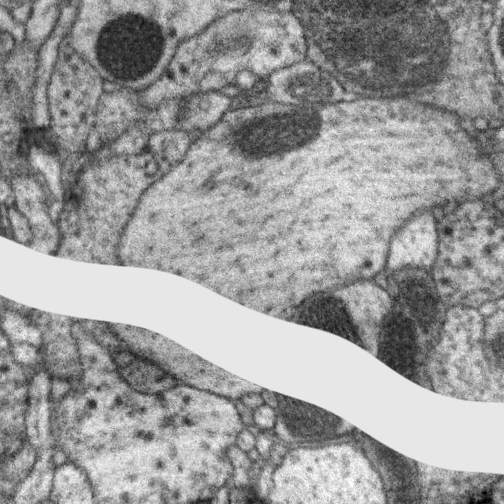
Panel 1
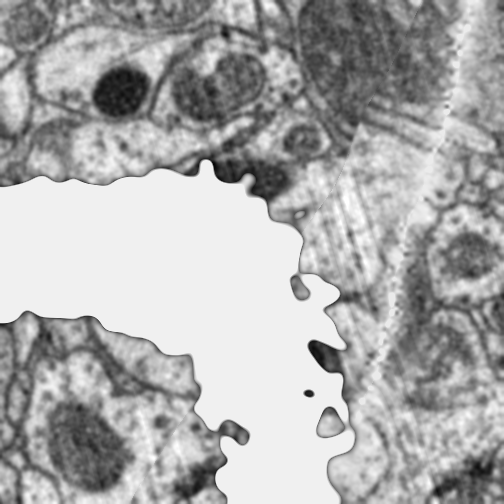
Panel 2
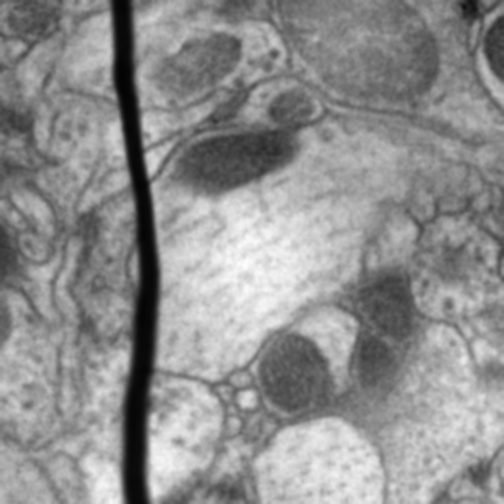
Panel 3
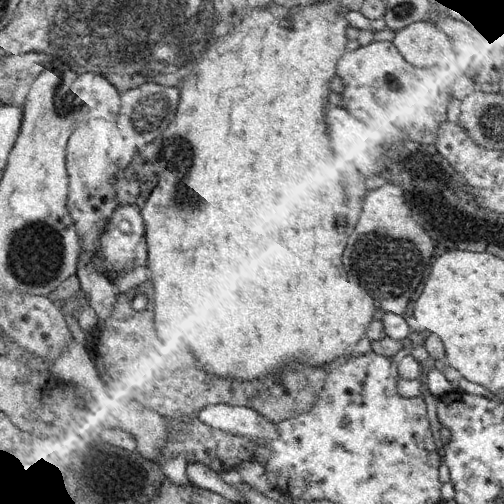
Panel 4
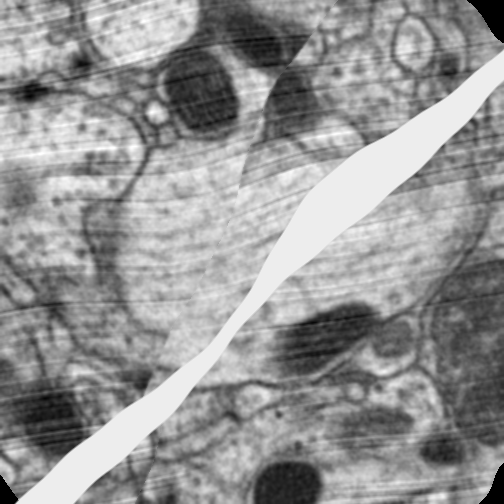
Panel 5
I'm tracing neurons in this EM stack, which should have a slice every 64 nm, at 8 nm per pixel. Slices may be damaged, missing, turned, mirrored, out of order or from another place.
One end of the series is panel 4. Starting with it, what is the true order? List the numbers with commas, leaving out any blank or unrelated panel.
4, 1, 5, 3, 2

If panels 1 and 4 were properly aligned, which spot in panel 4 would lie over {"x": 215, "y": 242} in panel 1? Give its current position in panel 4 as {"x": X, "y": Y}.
{"x": 257, "y": 299}

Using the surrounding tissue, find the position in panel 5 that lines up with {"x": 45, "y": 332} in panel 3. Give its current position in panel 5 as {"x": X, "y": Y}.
{"x": 26, "y": 330}

